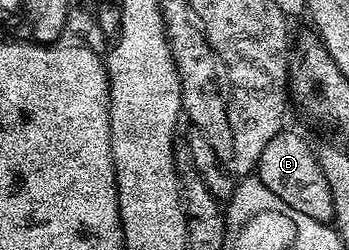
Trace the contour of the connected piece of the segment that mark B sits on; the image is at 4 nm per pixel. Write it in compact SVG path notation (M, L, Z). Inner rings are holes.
M283 129L271 141L267 141L263 153L257 162L256 178L263 185L273 189L273 192L295 213L304 213L306 217L315 217L315 221L329 223L333 217L333 202L331 189L327 185L327 177L323 177L323 169L319 169L316 150L301 135L296 135L290 129Z

